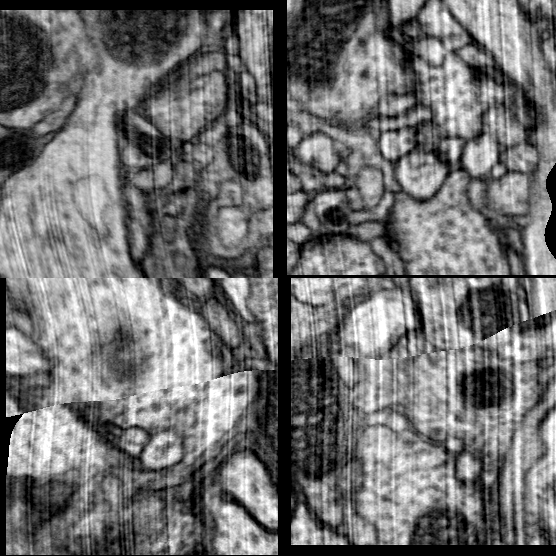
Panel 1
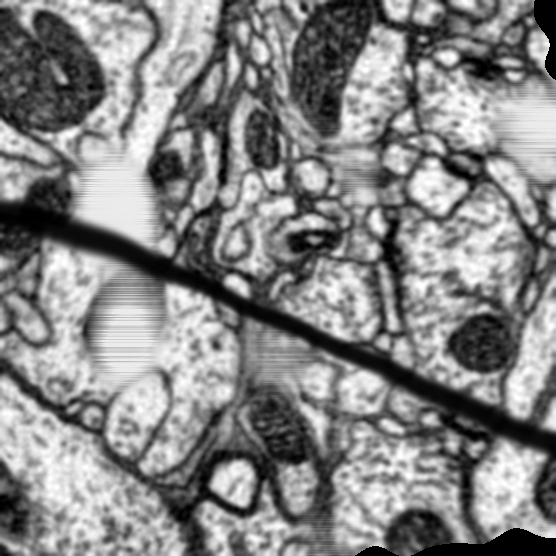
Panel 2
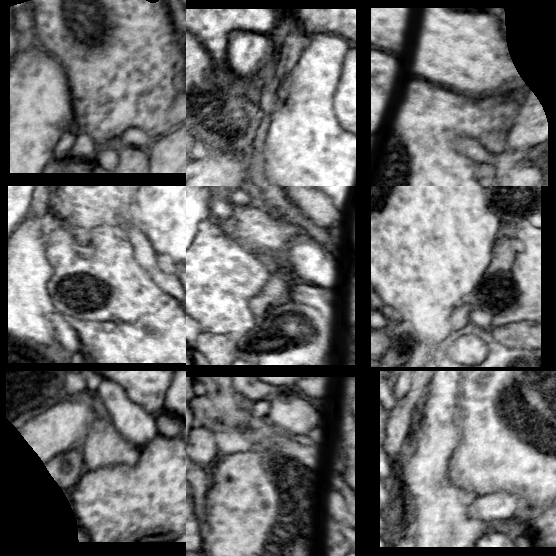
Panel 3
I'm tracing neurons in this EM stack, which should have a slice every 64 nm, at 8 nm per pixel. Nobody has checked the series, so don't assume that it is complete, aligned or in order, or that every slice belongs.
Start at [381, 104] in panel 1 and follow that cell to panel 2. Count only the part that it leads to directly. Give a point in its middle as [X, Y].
[405, 123]

